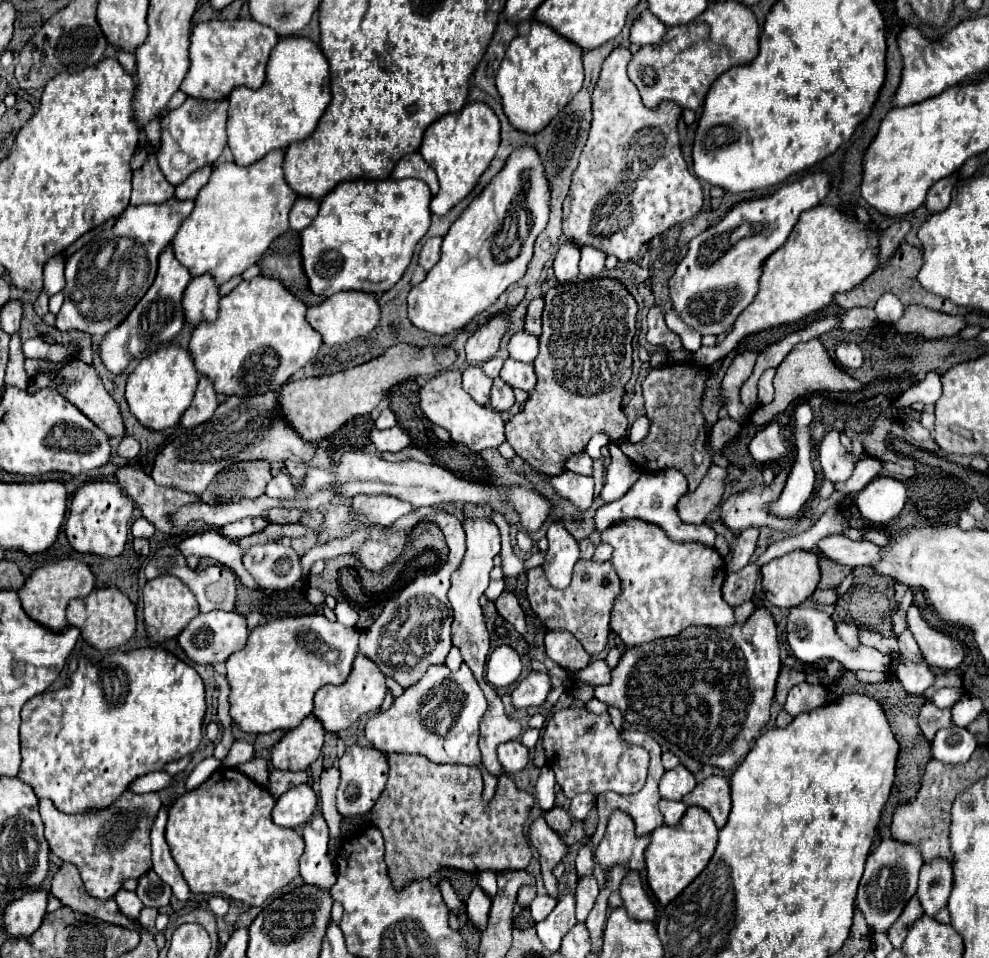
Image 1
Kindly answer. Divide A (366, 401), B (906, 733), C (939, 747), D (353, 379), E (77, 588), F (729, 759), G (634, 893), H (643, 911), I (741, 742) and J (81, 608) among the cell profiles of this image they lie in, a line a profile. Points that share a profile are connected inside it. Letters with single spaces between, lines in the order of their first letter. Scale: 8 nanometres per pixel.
A D
B
C
E
F I
G H
J

